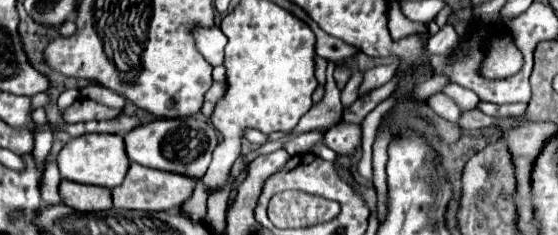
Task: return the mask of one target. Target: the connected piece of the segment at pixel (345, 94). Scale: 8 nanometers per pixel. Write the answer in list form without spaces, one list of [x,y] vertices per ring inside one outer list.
[[[356,72],[351,75],[344,89],[341,91],[341,103],[349,107],[358,99],[358,88],[363,80],[363,73]]]

